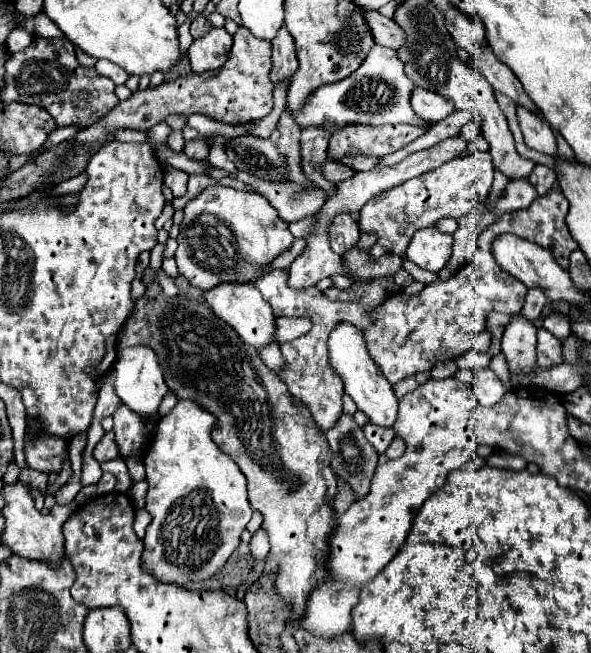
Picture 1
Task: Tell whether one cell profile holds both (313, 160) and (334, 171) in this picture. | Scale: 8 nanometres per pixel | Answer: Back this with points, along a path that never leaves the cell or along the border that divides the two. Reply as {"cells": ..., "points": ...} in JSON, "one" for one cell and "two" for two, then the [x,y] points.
{"cells":"two","points":[[328,159],[328,162],[325,162],[323,164],[323,174],[325,175],[325,178],[327,178],[327,180],[330,180],[331,182],[337,184]]}

